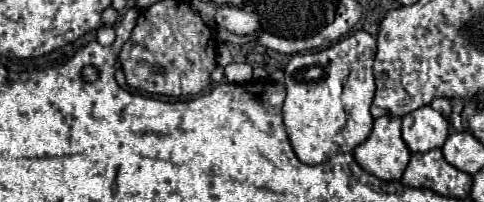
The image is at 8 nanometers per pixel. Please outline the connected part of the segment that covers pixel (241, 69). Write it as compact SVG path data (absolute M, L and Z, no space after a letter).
M229 63L229 65L223 69L223 73L225 73L225 79L227 79L229 83L245 83L245 81L251 79L253 69L251 69L251 65Z

